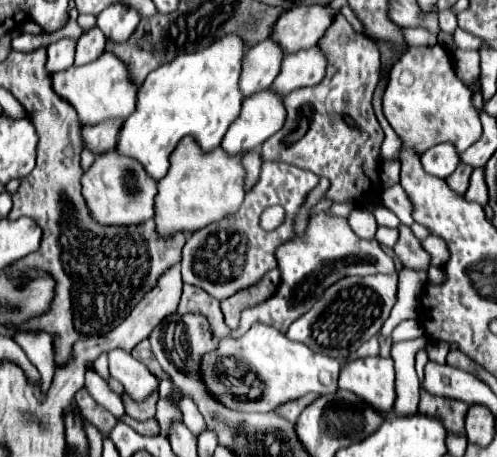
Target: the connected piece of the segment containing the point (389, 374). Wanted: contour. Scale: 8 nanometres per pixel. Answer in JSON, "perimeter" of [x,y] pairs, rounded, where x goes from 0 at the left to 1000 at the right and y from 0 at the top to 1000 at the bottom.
{"perimeter":[[[730,781],[690,794],[682,851],[738,873],[771,904],[787,904],[795,882],[795,807],[787,781]]]}

